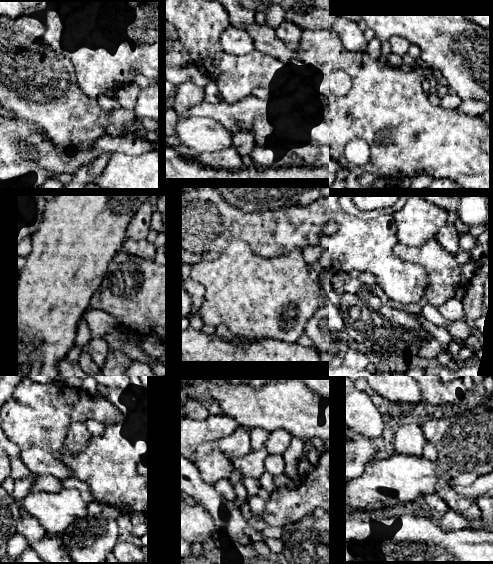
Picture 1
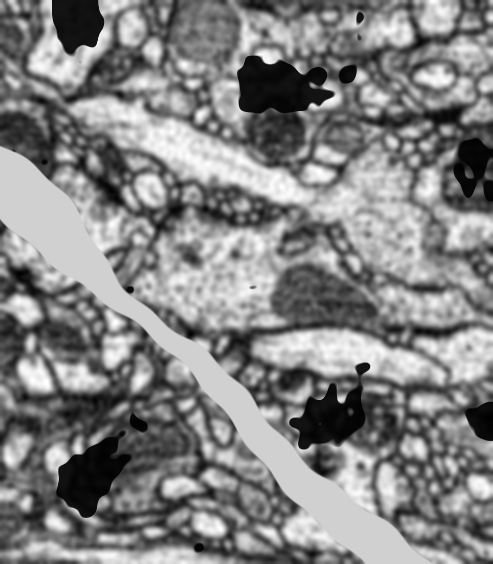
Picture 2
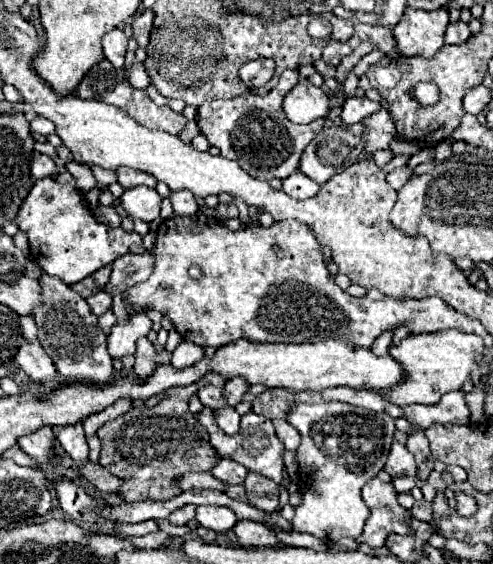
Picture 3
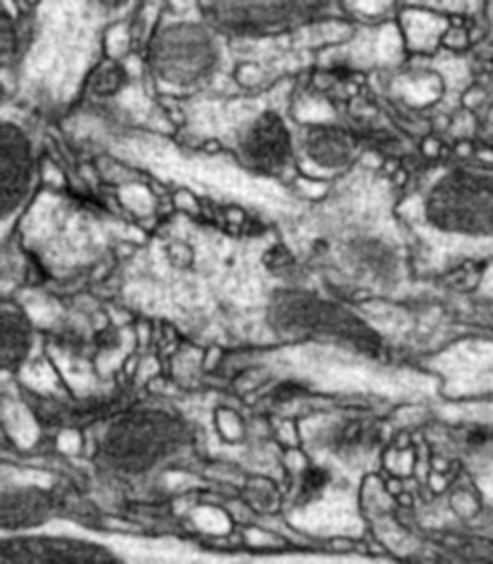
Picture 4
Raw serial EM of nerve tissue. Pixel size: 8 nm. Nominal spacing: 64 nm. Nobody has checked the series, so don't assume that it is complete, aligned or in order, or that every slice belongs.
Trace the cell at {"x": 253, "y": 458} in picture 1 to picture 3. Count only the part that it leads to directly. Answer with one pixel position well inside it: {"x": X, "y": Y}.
{"x": 400, "y": 463}

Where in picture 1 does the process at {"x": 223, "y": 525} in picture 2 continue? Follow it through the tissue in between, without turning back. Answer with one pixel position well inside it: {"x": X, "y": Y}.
{"x": 206, "y": 135}

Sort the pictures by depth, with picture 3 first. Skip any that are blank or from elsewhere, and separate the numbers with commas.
3, 2, 4, 1

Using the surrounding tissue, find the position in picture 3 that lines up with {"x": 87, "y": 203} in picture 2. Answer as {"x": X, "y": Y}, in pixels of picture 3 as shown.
{"x": 69, "y": 222}

